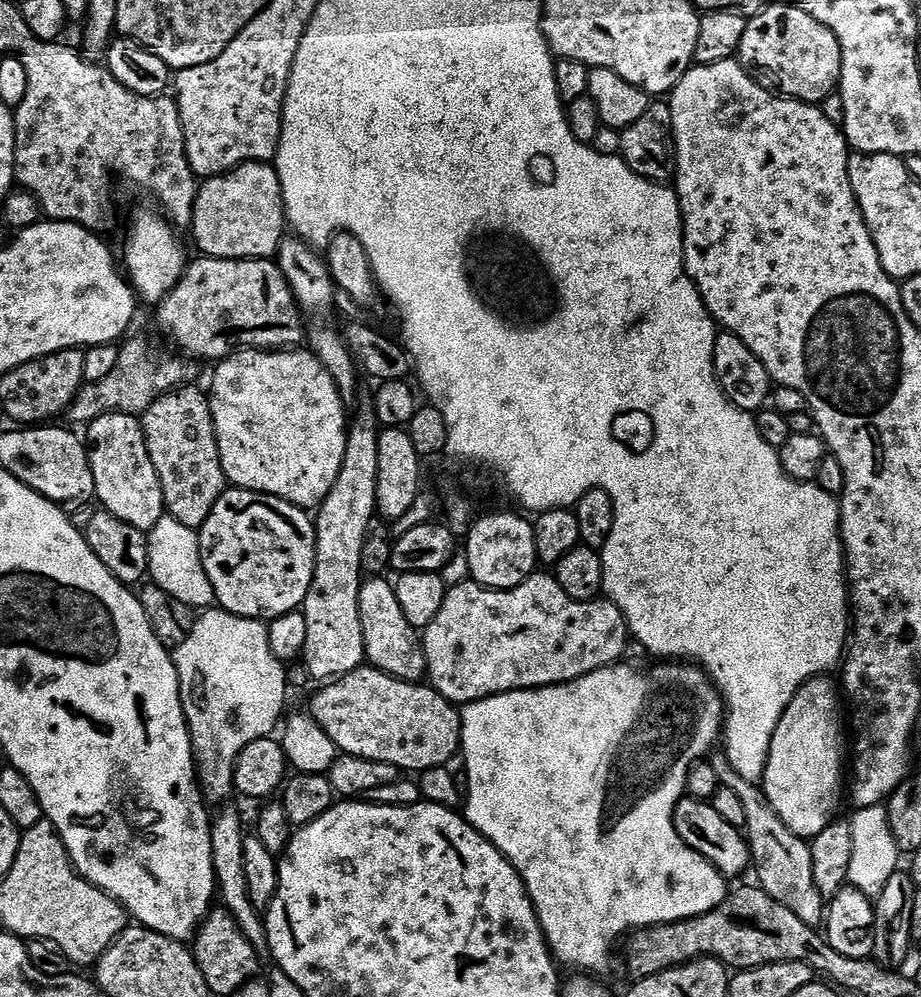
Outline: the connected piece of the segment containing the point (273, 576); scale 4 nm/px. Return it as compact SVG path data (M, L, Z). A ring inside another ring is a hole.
M228 486L217 496L216 503L208 509L203 520L204 529L199 529L198 535L200 538L200 550L204 561L204 568L208 571L213 593L215 593L217 597L221 596L221 598L225 600L221 600L225 605L235 606L237 609L243 610L248 614L264 614L260 612L283 614L286 612L295 612L303 605L306 594L312 585L312 575L314 574L314 566L316 565L316 525L313 517L309 515L305 509L300 508L296 504L292 504L291 501L285 497L273 495L270 492Z

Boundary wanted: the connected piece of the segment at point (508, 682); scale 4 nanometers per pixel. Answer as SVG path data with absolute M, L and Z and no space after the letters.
M540 571L525 575L521 579L524 581L513 588L488 588L492 586L467 578L445 591L440 609L427 621L428 629L424 632L428 672L445 693L461 692L469 701L479 700L493 692L574 680L595 668L611 666L623 657L620 655L628 640L630 644L630 633L615 600L575 600L575 595L551 571Z

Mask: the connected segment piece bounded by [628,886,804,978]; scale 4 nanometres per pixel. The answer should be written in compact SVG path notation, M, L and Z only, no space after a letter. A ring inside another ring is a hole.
M740 888L711 912L704 912L683 922L637 931L631 937L632 953L628 956L628 968L633 972L633 977L643 978L679 965L693 954L711 954L728 966L733 966L739 960L749 960L748 964L752 966L773 961L795 961L804 956L804 950L798 946L797 940L802 927L798 914L794 914L794 910L778 902L763 888Z

